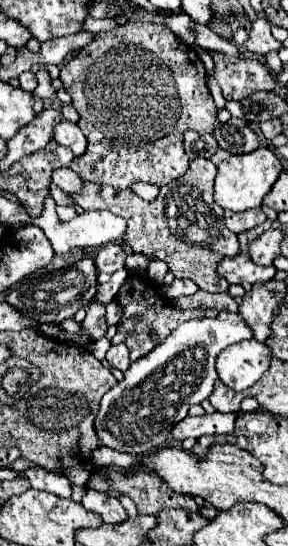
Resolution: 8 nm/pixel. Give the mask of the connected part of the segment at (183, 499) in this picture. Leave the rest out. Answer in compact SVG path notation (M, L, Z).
M110 467L106 471L108 471L108 477L112 479L110 485L102 479L102 473L96 471L92 475L88 487L96 489L96 491L106 491L110 495L116 495L116 491L130 495L138 507L138 513L142 513L142 515L156 515L158 511L170 509L170 507L182 507L188 511L198 511L194 497L180 495L180 493L172 491L154 473L138 471L138 473L130 473L130 475L116 475L116 471Z

